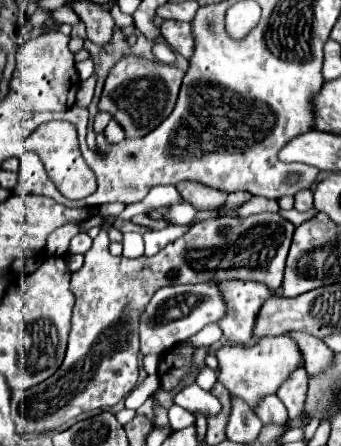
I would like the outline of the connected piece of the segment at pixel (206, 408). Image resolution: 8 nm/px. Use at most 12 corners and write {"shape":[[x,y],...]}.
{"shape":[[196,383],[176,393],[174,405],[204,417],[220,411],[220,401]]}

